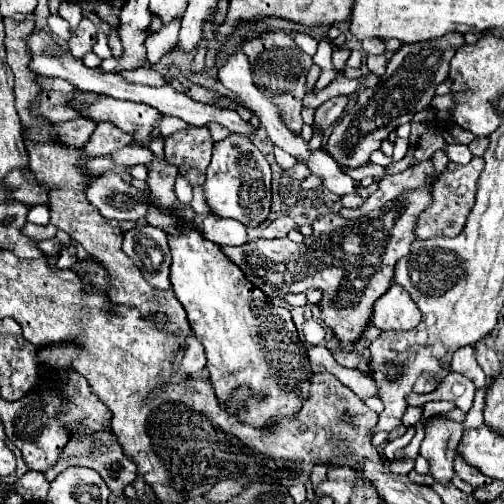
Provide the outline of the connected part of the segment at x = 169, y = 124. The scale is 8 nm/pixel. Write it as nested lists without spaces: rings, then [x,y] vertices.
[[[164,116],[162,124],[160,124],[160,134],[162,136],[172,136],[176,134],[176,130],[182,130],[182,128],[188,128],[190,124],[186,124],[184,120],[176,118],[176,116]]]

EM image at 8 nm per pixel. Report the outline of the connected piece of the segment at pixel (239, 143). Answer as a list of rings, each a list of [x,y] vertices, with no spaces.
[[[230,134],[214,144],[212,162],[206,172],[204,192],[212,214],[222,218],[234,218],[242,222],[246,228],[254,228],[262,224],[270,212],[272,202],[270,164],[248,136]]]

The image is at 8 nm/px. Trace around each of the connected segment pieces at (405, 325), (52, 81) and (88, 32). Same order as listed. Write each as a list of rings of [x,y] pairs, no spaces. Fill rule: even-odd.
[[[396,282],[374,304],[374,324],[380,330],[412,330],[420,324],[422,314],[410,294]]]
[[[40,76],[40,78],[42,78],[42,88],[46,88],[46,90],[62,90],[62,92],[74,92],[76,90],[74,84],[66,82],[62,78],[44,78],[44,76]]]
[[[82,18],[80,24],[74,30],[70,30],[68,50],[72,52],[74,58],[82,58],[92,50],[92,46],[96,44],[96,32],[98,32],[96,24],[88,18]]]

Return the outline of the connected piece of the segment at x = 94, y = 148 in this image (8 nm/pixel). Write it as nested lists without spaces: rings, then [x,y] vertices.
[[[100,122],[94,130],[94,134],[90,136],[88,144],[84,146],[86,154],[90,156],[106,156],[106,154],[112,154],[124,146],[128,146],[132,140],[130,140],[130,134],[122,132],[120,128],[116,128],[114,124],[110,122]]]

